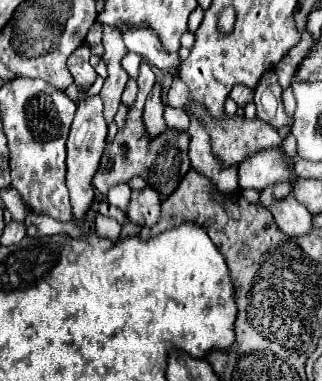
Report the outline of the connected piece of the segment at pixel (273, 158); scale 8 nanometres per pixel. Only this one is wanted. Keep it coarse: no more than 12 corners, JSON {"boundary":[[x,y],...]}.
{"boundary":[[266,148],[238,164],[240,188],[292,184],[294,158]]}

